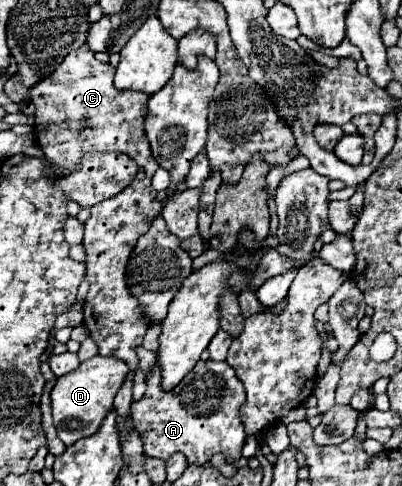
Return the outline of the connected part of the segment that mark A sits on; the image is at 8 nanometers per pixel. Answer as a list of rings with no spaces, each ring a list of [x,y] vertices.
[[[200,361],[194,367],[194,375],[186,375],[172,391],[160,387],[162,371],[152,367],[146,379],[146,393],[142,399],[132,401],[132,419],[142,435],[144,451],[148,457],[168,459],[174,453],[184,453],[188,463],[202,465],[210,461],[214,453],[224,453],[228,463],[234,463],[242,455],[246,441],[244,423],[240,419],[240,405],[244,403],[244,385],[228,363]]]

